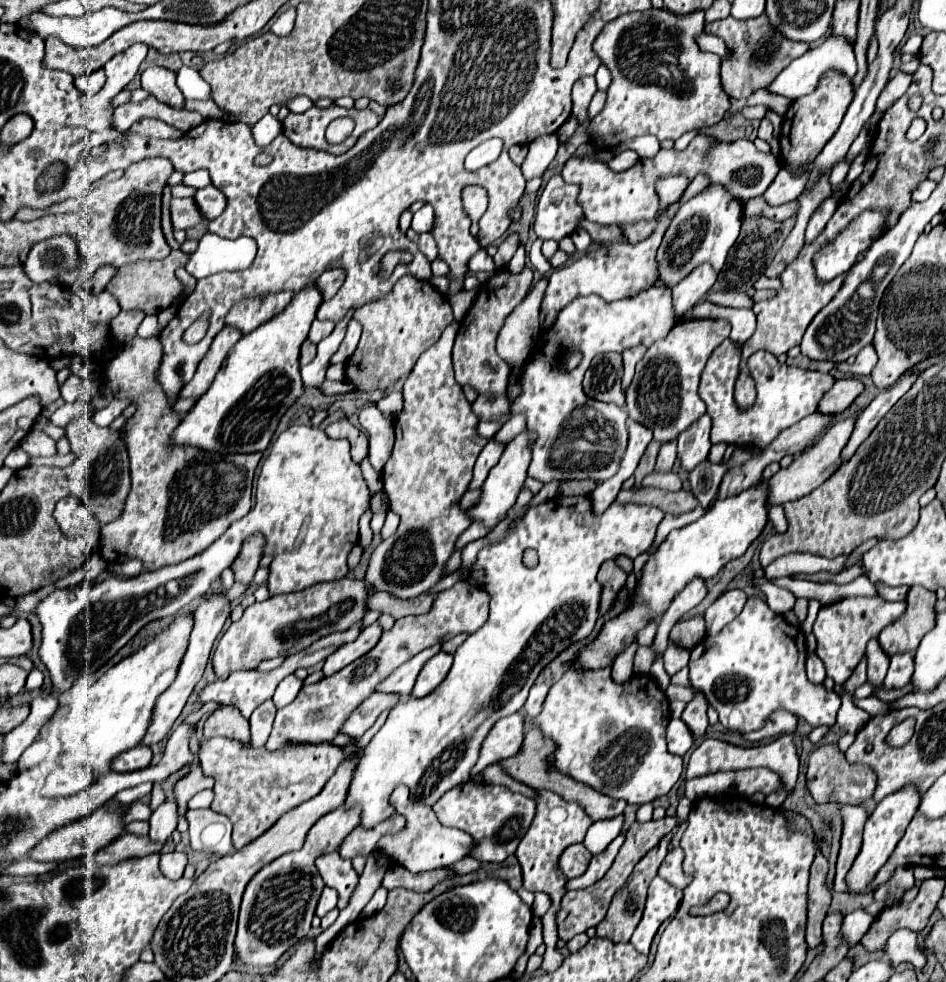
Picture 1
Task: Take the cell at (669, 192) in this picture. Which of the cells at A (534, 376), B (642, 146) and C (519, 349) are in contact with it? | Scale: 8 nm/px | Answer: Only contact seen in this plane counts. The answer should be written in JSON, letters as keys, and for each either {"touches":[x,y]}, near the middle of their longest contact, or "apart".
{"A":{"touches":[596,295]},"B":"apart","C":{"touches":[541,303]}}

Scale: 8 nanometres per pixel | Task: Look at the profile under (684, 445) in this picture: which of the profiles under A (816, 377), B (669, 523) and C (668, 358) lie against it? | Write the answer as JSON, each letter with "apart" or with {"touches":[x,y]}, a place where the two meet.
{"A":{"touches":[710,428]},"B":"apart","C":{"touches":[691,425]}}

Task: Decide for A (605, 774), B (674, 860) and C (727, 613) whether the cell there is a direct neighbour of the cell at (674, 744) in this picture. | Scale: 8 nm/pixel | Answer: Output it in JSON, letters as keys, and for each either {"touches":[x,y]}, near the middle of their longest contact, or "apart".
{"A":{"touches":[666,742]},"B":"apart","C":"apart"}

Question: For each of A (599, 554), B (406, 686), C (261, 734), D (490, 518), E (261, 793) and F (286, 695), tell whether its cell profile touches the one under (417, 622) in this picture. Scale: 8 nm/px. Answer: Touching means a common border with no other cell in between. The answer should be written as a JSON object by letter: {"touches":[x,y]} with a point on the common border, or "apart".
{"A":{"touches":[488,612]},"B":{"touches":[407,661]},"C":{"touches":[271,727]},"D":"apart","E":{"touches":[295,742]},"F":{"touches":[293,699]}}

